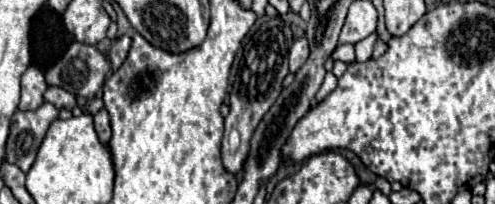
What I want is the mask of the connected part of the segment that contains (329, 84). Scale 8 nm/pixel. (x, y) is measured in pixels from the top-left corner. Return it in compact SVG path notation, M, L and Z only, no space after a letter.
M327 72L327 74L325 74L325 80L323 80L323 84L321 84L321 88L319 88L317 96L315 96L315 100L321 102L321 100L323 100L327 94L331 94L335 88L337 88L337 78L335 78L333 72Z

